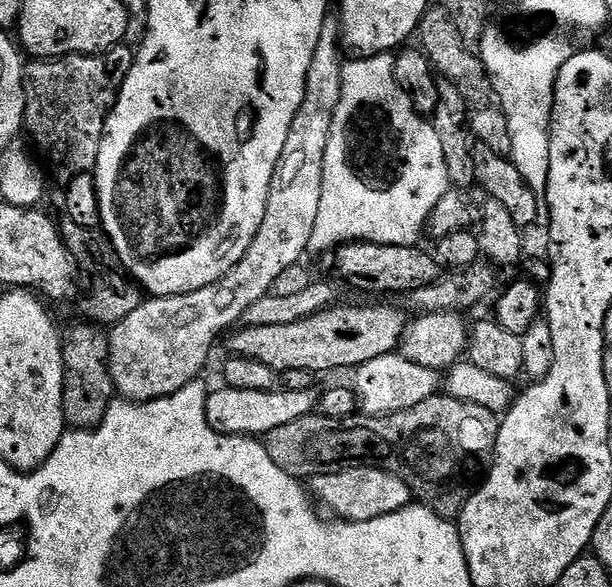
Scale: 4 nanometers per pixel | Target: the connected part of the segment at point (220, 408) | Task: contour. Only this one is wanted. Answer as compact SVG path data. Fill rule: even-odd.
M224 386L215 387L207 398L207 422L216 432L228 436L252 436L264 438L275 426L287 426L295 418L310 415L318 407L319 396L313 390L235 390Z

